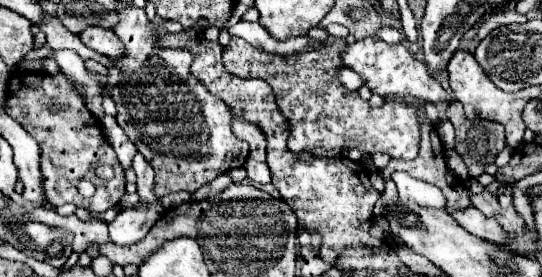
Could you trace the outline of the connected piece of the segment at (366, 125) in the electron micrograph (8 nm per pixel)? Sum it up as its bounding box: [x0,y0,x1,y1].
[222,36,420,158]

